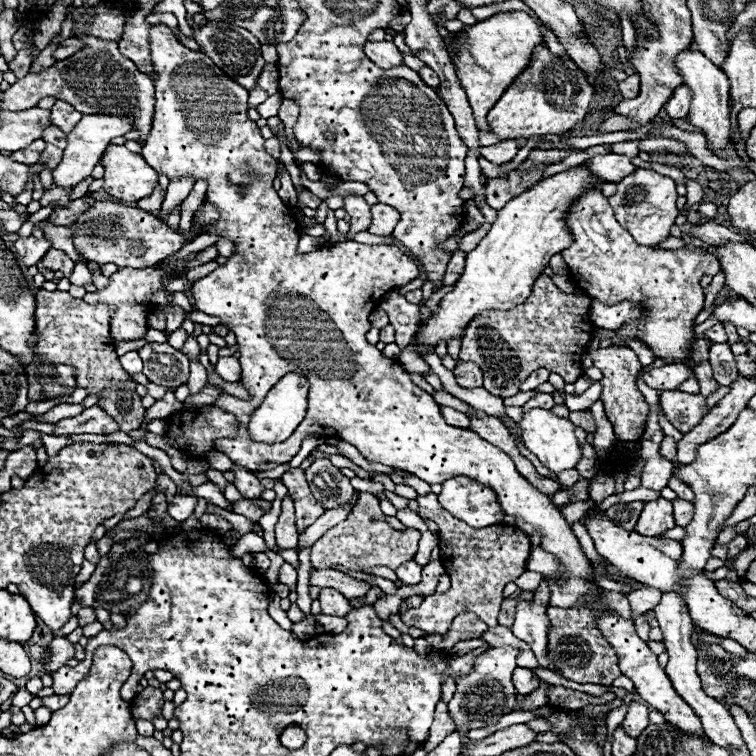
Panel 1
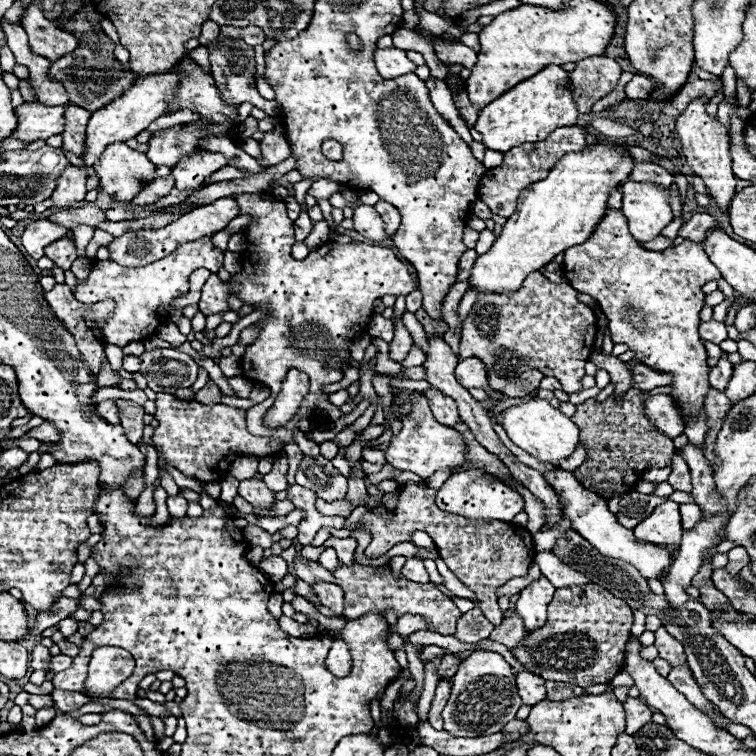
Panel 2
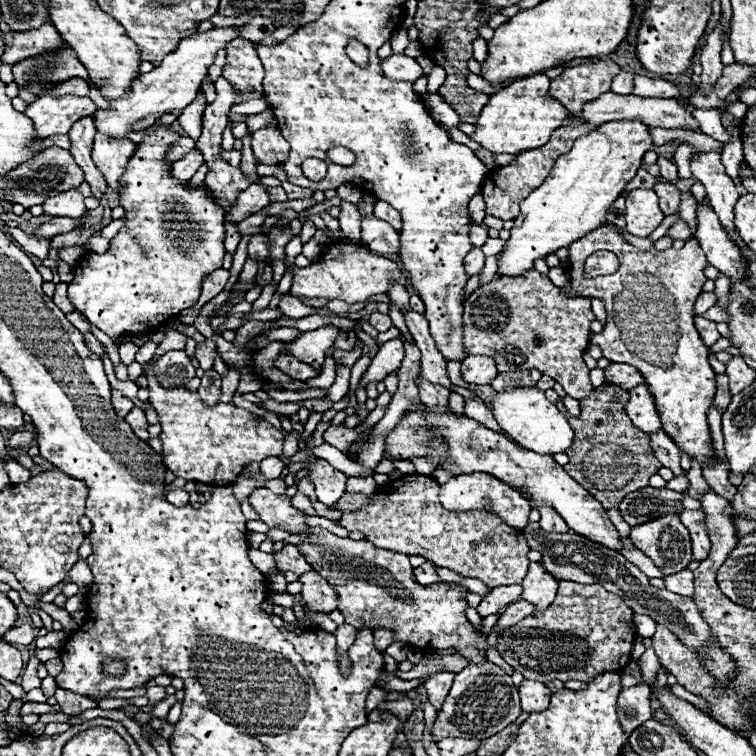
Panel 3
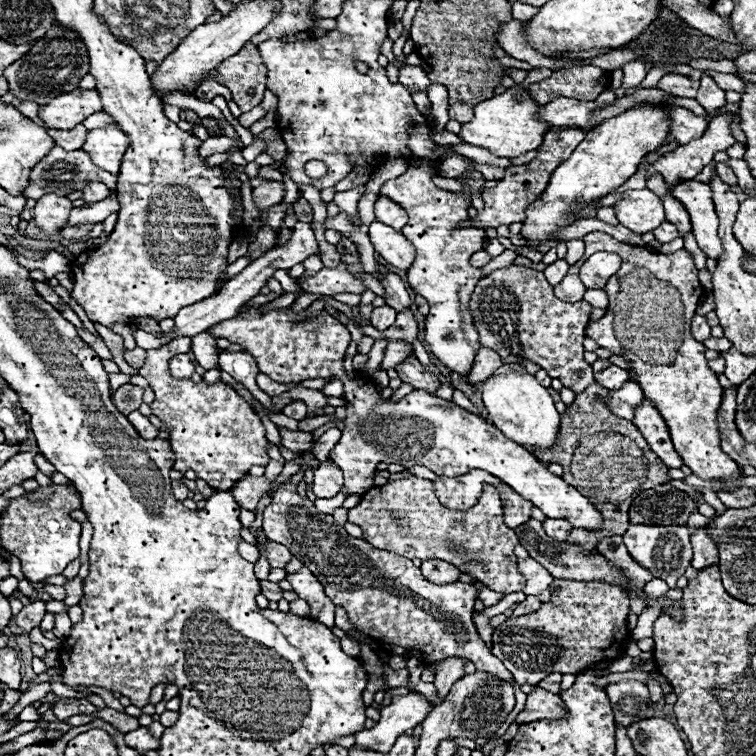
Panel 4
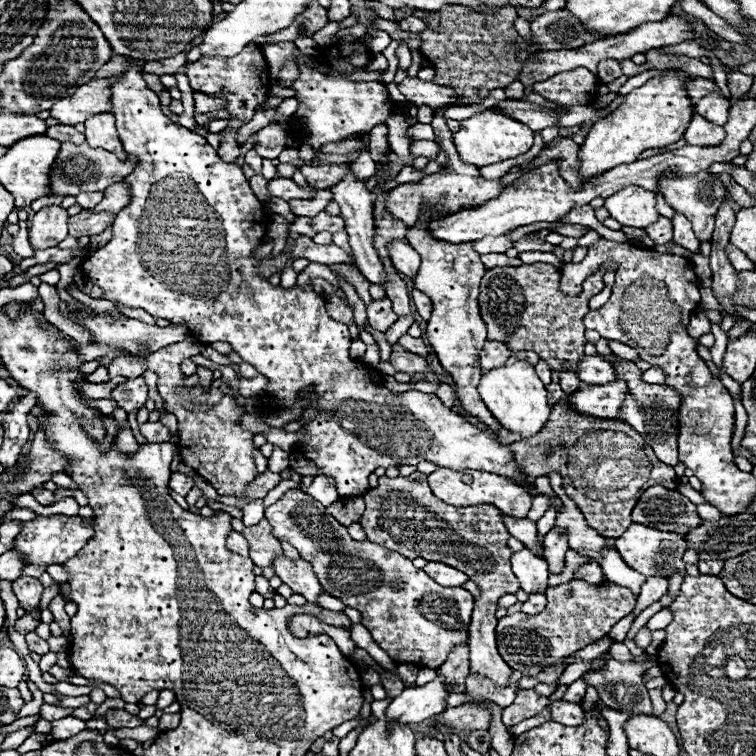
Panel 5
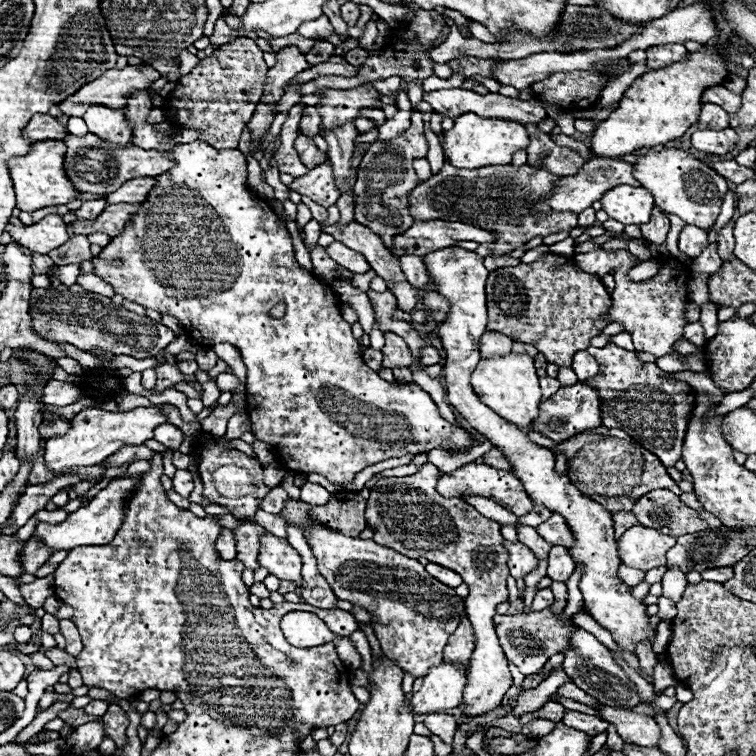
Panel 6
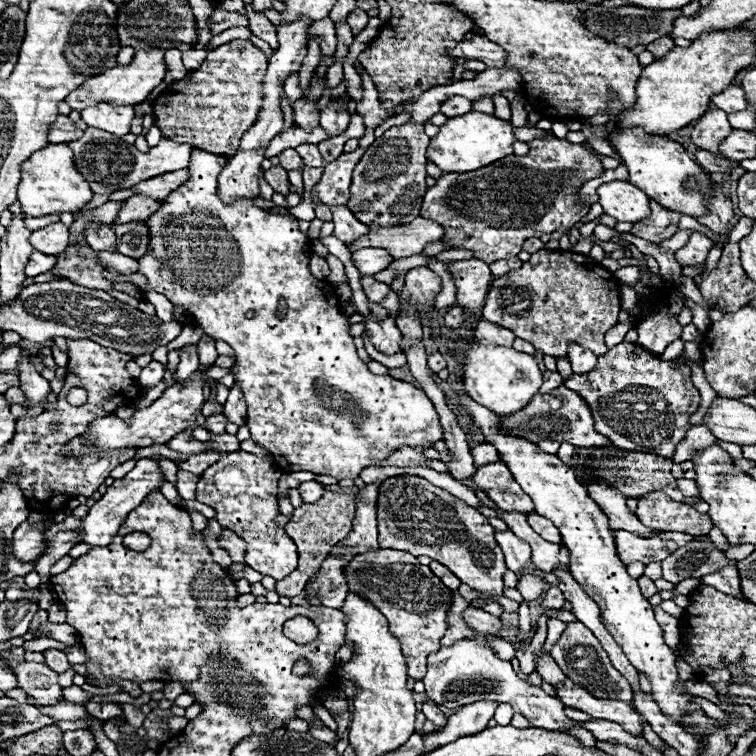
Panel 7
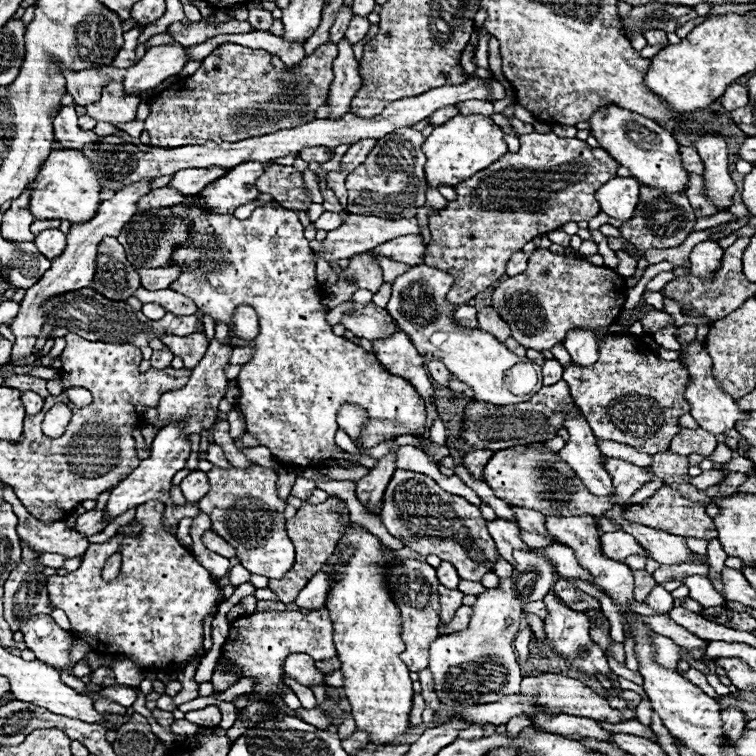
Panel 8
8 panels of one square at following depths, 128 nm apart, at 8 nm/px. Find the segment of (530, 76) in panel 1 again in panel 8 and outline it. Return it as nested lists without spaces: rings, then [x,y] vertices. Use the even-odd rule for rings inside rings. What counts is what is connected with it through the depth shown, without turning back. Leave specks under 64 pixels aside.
[[[470,114],[470,116],[454,116],[446,124],[440,124],[434,128],[434,132],[426,138],[422,144],[422,152],[426,154],[426,180],[428,186],[438,188],[438,184],[454,186],[476,172],[488,168],[494,160],[504,156],[508,152],[508,146],[504,142],[504,132],[500,126],[492,122],[492,118],[482,114]]]

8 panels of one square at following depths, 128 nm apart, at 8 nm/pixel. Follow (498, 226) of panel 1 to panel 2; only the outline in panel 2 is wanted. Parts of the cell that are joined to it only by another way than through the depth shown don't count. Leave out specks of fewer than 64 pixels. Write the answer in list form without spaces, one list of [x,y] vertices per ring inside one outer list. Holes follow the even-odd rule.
[[[596,142],[592,148],[570,152],[558,160],[548,178],[528,186],[520,194],[516,212],[506,220],[492,248],[476,258],[468,286],[478,288],[480,296],[492,292],[512,294],[522,288],[528,274],[544,268],[566,248],[582,244],[606,210],[608,192],[628,180],[630,160],[628,150],[620,150],[610,142]]]

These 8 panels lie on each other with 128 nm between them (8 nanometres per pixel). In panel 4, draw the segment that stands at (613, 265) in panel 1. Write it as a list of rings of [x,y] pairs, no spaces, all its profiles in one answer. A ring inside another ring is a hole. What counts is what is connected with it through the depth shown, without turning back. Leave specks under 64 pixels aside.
[[[590,232],[582,240],[586,244],[584,256],[574,266],[570,266],[564,280],[558,286],[554,286],[554,294],[566,302],[582,300],[588,288],[578,278],[580,266],[586,262],[586,258],[590,254],[594,254],[598,250],[616,252],[622,258],[622,268],[614,276],[610,276],[606,286],[604,286],[608,300],[610,300],[610,306],[600,320],[588,324],[586,336],[592,338],[594,342],[598,342],[600,348],[606,348],[606,350],[614,352],[616,356],[622,356],[624,360],[630,362],[630,370],[636,372],[638,384],[642,386],[646,398],[650,398],[650,402],[656,406],[656,410],[664,418],[676,452],[682,456],[684,464],[696,476],[700,476],[700,478],[734,478],[734,476],[742,474],[738,464],[728,454],[724,454],[720,448],[716,410],[722,402],[722,386],[718,384],[716,372],[712,372],[708,368],[708,360],[704,358],[704,352],[706,352],[704,344],[696,342],[690,334],[690,322],[692,322],[696,306],[704,294],[704,288],[700,286],[698,270],[694,266],[692,254],[684,248],[674,252],[674,254],[658,254],[658,252],[652,252],[648,248],[622,244],[604,232]]]

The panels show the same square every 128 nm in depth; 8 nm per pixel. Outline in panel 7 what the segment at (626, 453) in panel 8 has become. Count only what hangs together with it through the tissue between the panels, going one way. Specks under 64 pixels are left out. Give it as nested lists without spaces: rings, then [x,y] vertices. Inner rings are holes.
[[[560,386],[550,394],[536,394],[530,404],[524,408],[524,412],[516,412],[510,416],[502,416],[504,430],[522,436],[530,442],[540,442],[540,440],[556,440],[556,442],[568,442],[574,444],[576,448],[588,448],[588,446],[604,446],[608,440],[596,432],[594,428],[594,418],[590,412],[590,406],[582,396],[578,396],[574,390]]]

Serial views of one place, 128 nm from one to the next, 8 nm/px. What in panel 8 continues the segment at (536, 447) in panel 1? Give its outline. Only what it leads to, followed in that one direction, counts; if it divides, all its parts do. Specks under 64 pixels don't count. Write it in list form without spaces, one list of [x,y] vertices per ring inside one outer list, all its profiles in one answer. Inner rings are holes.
[[[426,264],[412,266],[392,284],[392,298],[386,310],[396,320],[398,328],[414,340],[414,346],[418,348],[424,362],[442,360],[450,374],[472,388],[474,400],[494,406],[508,406],[530,400],[543,386],[542,368],[533,362],[525,363],[526,358],[510,352],[488,332],[458,328],[452,320],[454,306],[446,300],[446,292],[452,284],[452,276],[438,268],[430,268]]]

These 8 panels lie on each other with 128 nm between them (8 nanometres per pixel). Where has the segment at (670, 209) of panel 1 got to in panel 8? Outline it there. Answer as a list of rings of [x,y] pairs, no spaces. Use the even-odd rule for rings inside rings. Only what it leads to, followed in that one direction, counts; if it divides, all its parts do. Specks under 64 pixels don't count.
[[[612,178],[604,186],[598,188],[596,200],[600,202],[600,208],[610,218],[618,220],[630,220],[634,216],[636,204],[638,204],[640,184],[634,178]]]

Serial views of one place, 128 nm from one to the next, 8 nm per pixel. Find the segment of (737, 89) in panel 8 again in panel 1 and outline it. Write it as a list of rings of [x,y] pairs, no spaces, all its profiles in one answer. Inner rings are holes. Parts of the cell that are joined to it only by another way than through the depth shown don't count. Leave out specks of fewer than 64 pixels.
[[[636,74],[628,76],[626,80],[622,80],[618,84],[618,90],[620,90],[622,98],[634,98],[634,96],[638,96],[638,92],[640,92],[640,78]]]

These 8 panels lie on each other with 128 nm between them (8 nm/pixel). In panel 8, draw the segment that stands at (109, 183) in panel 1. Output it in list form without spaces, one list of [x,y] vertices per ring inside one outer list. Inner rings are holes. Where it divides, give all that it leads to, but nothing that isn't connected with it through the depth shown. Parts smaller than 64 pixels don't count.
[[[108,84],[102,90],[102,98],[96,104],[86,106],[86,114],[98,122],[108,122],[114,126],[126,124],[136,118],[140,100],[140,96],[126,96],[122,92],[122,84]]]

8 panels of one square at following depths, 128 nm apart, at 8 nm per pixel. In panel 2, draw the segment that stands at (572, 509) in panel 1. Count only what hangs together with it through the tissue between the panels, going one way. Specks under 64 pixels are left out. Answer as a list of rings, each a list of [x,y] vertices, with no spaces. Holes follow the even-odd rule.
[[[562,518],[554,530],[536,532],[536,534],[532,536],[536,550],[552,550],[554,544],[556,544],[556,540],[558,540],[568,528],[570,528],[570,520],[568,520],[568,518]]]

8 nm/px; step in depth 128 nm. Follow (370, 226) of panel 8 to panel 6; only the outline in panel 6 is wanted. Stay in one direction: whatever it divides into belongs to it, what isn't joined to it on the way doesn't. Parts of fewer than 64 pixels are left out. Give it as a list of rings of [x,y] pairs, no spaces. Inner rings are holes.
[[[430,220],[430,222],[414,222],[412,228],[408,228],[402,236],[396,236],[394,246],[396,246],[396,256],[404,256],[404,254],[424,256],[426,252],[448,248],[462,240],[490,244],[496,240],[496,236],[490,230],[466,222]]]

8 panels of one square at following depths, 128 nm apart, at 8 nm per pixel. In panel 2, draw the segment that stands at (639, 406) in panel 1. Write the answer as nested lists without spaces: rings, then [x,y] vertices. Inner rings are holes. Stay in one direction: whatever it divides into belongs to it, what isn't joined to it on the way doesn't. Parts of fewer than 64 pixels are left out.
[[[596,352],[590,356],[590,362],[594,362],[598,368],[604,368],[610,374],[610,384],[614,384],[614,396],[624,396],[632,386],[632,366],[628,362],[622,362],[618,356]]]

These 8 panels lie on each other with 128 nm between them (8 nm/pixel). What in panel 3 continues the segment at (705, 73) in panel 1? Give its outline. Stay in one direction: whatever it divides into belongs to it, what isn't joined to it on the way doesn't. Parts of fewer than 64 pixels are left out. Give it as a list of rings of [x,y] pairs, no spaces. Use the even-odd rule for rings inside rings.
[[[698,152],[690,160],[692,174],[698,182],[704,184],[708,192],[708,204],[714,208],[718,214],[724,230],[728,236],[734,240],[734,204],[738,200],[736,184],[734,180],[726,174],[722,162],[722,152]]]

